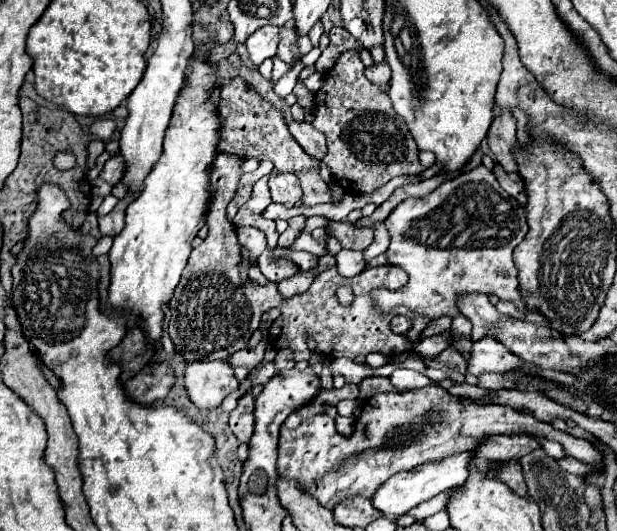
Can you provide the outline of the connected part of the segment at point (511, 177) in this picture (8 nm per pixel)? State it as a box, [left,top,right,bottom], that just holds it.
[493,163,527,205]

